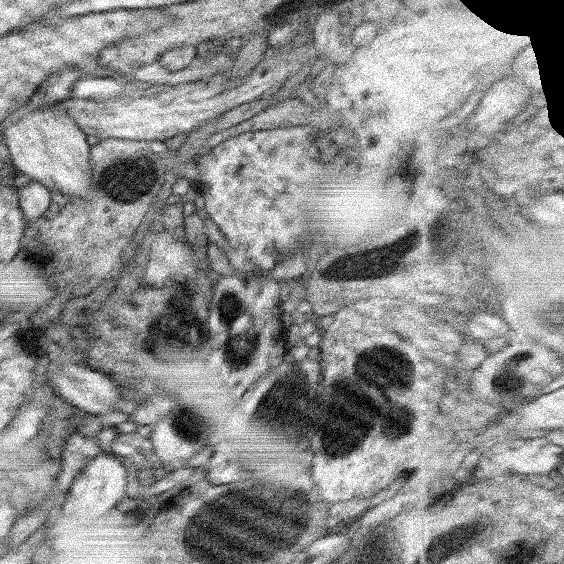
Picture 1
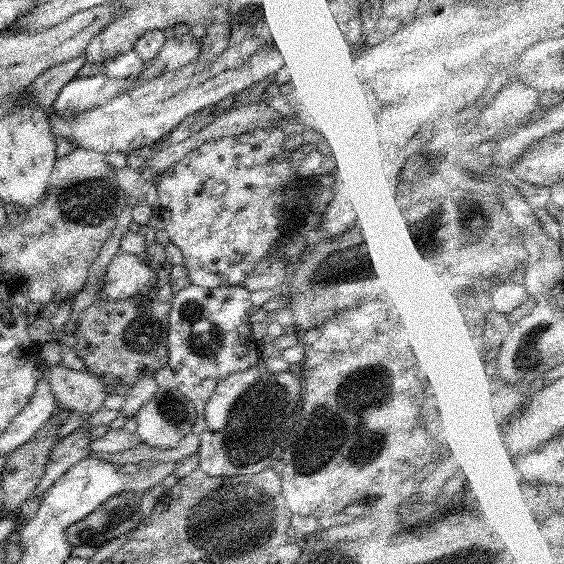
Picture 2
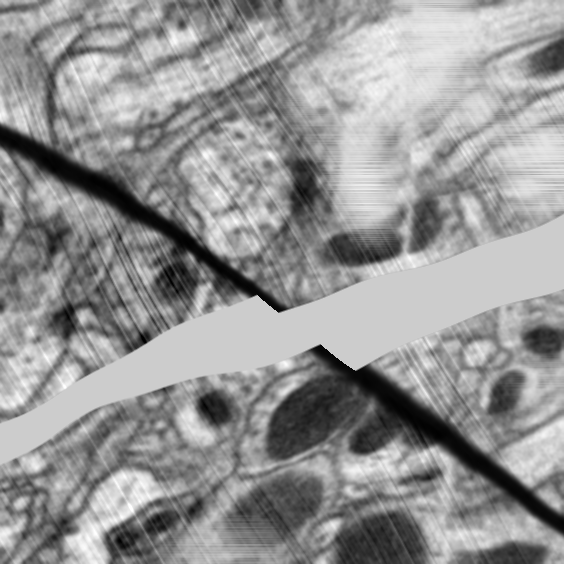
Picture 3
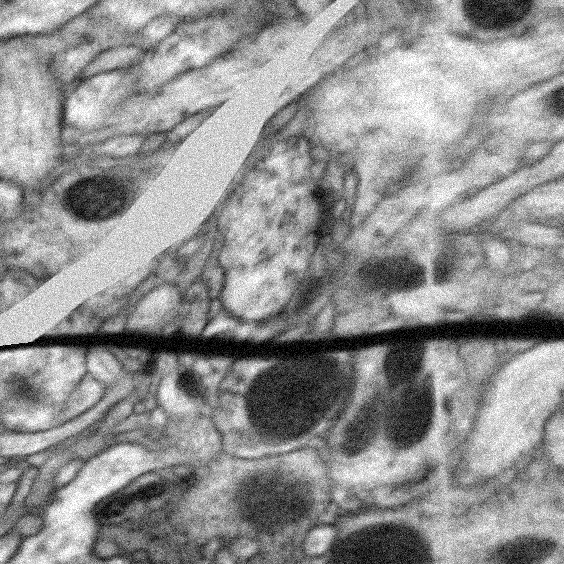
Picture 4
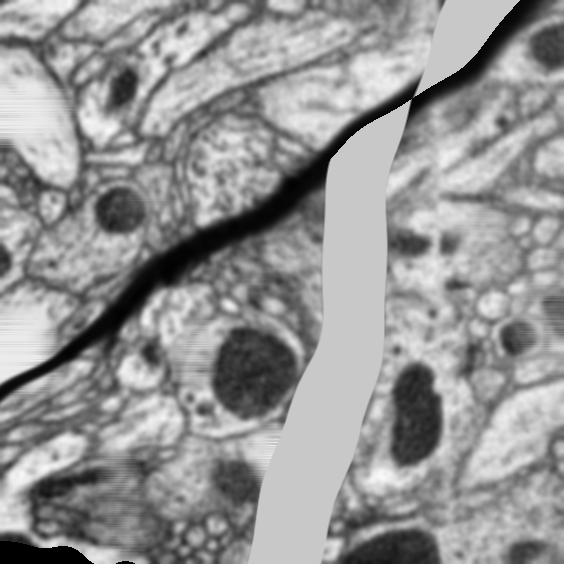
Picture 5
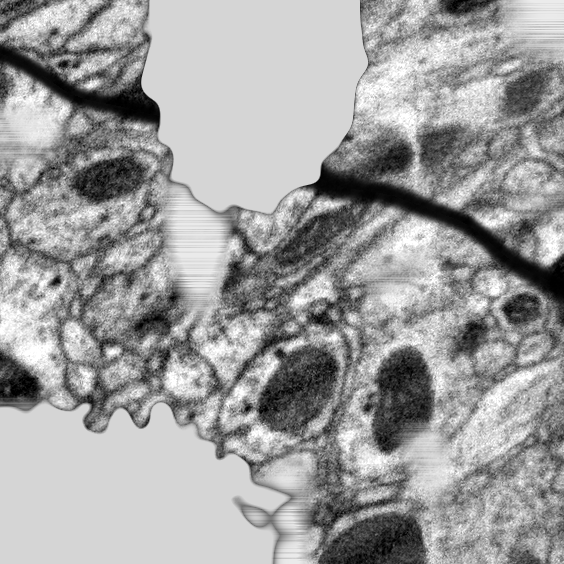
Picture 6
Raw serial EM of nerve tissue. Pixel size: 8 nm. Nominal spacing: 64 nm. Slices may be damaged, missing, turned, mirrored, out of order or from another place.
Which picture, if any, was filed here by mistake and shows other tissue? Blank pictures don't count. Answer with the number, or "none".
none

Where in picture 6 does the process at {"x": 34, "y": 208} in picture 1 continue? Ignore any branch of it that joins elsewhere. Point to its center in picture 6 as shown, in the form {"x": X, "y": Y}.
{"x": 26, "y": 169}

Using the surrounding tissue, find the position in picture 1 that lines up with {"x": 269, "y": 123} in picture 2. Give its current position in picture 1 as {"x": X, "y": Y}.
{"x": 302, "y": 119}

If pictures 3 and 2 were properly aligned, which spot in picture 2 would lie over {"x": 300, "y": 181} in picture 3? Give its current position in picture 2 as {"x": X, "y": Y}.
{"x": 288, "y": 198}

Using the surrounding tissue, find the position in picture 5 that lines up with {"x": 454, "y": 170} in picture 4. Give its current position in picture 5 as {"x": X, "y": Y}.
{"x": 458, "y": 123}

